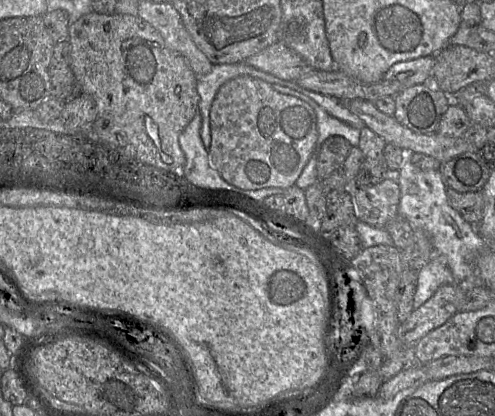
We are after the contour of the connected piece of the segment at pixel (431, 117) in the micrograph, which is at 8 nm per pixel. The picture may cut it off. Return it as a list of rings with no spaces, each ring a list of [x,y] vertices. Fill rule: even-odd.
[[[421,83],[401,90],[395,98],[393,116],[404,126],[421,134],[436,133],[451,96],[431,83]]]

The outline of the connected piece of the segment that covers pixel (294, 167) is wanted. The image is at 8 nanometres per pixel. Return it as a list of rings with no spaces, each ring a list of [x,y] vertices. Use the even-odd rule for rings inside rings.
[[[251,76],[233,78],[219,88],[210,109],[210,130],[210,164],[228,184],[243,190],[285,190],[294,185],[318,139],[316,113],[308,103],[277,92],[267,82]]]

